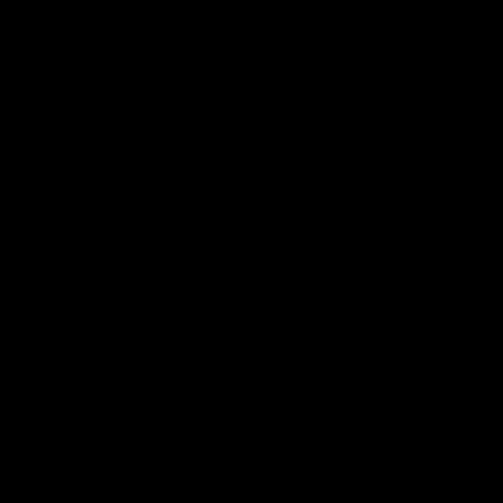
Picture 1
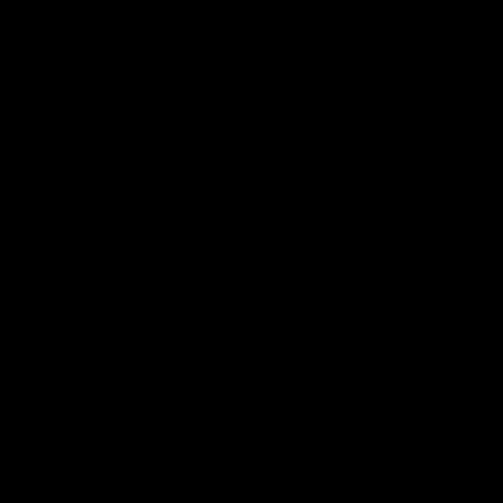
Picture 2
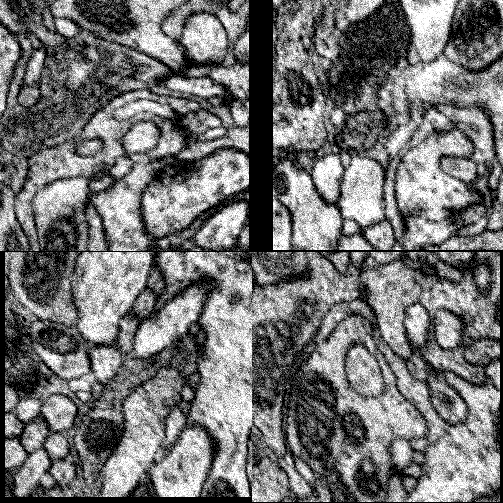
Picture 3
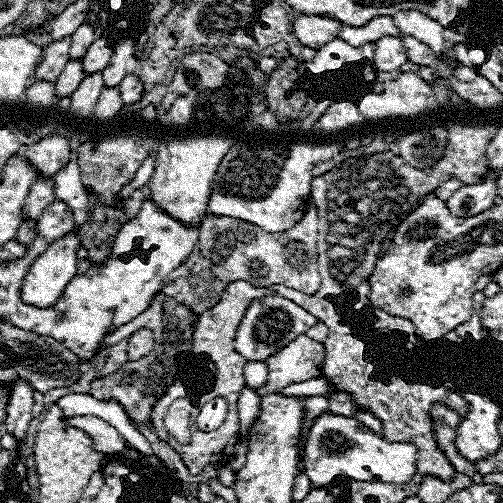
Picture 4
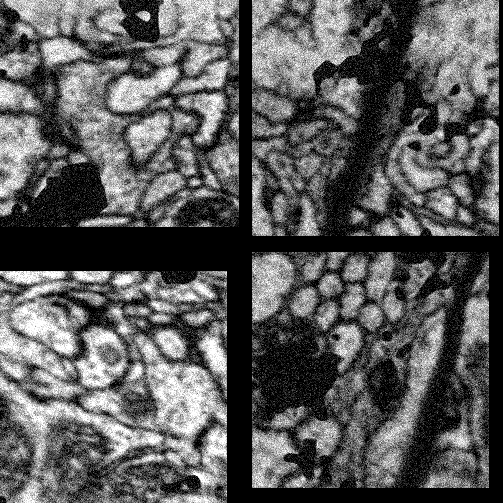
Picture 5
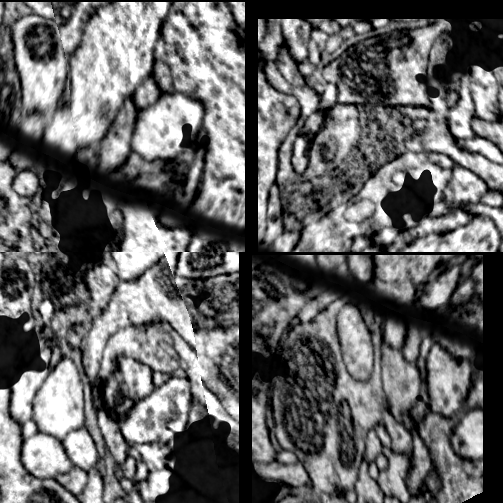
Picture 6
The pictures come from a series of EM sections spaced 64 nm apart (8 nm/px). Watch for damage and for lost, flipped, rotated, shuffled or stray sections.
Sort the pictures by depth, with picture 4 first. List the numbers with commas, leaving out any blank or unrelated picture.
4, 3, 5, 6

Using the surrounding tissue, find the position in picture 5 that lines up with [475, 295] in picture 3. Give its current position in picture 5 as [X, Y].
[125, 171]

